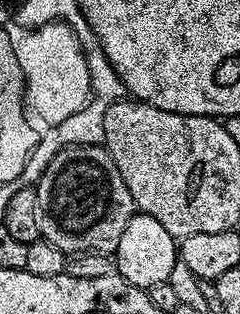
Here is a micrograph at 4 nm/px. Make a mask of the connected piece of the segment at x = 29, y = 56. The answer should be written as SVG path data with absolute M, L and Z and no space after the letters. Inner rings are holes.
M56 22L29 29L19 37L16 46L16 59L24 68L23 79L30 79L30 111L34 111L34 119L38 119L42 127L60 125L60 121L86 107L92 98L88 62L82 63L78 43L74 43L74 35L70 35L66 27ZM54 95L63 95L66 99L54 99Z

